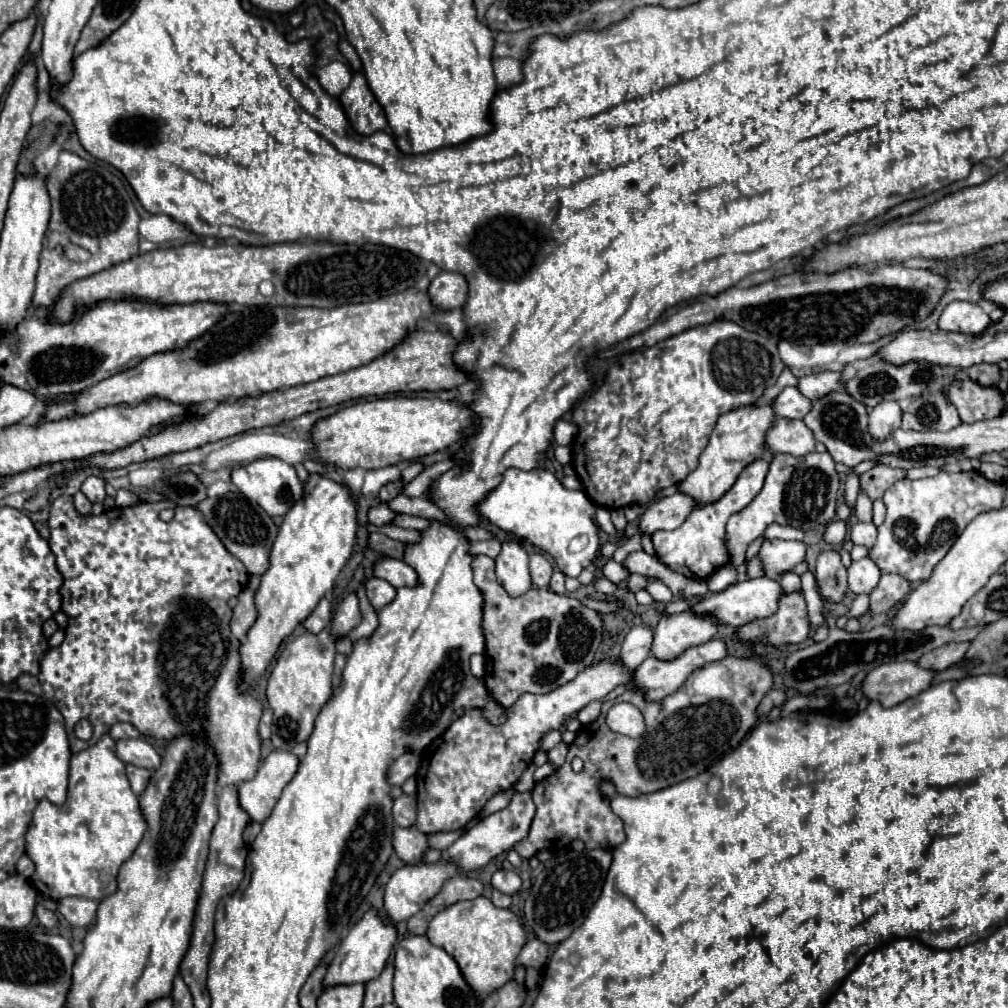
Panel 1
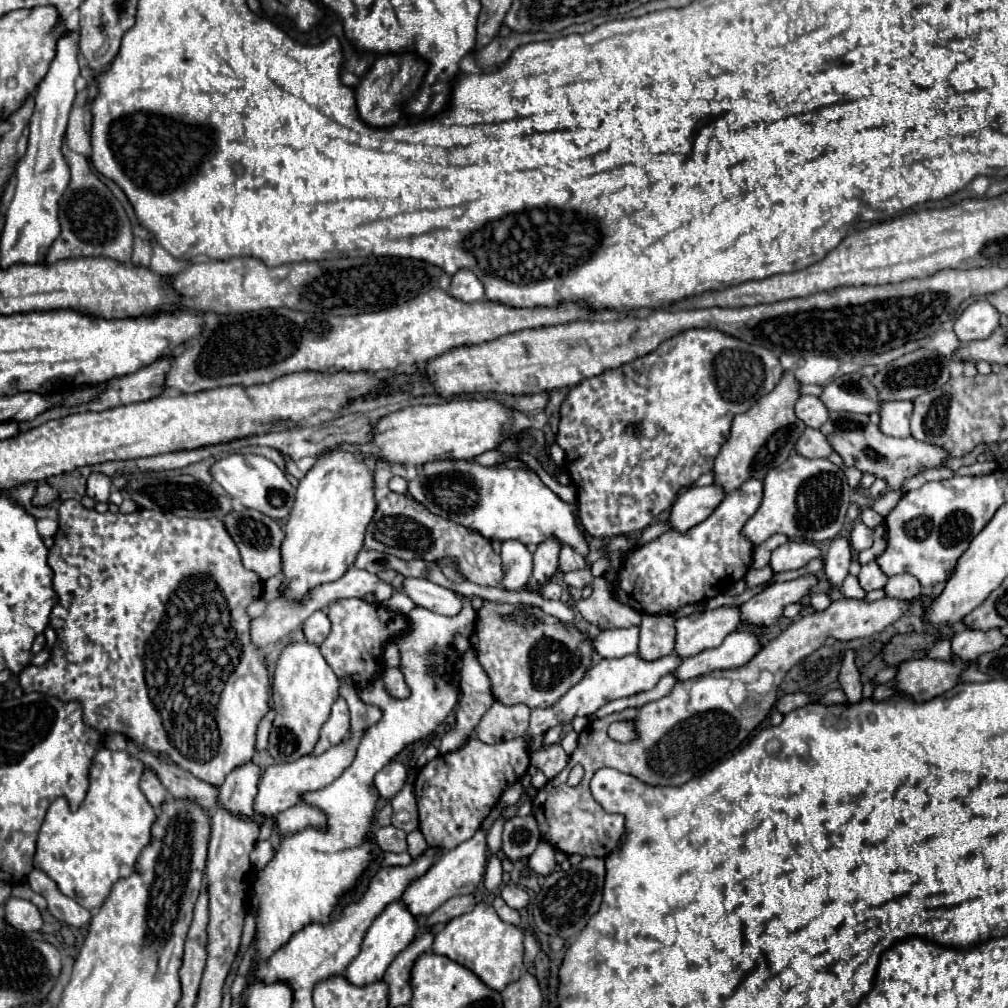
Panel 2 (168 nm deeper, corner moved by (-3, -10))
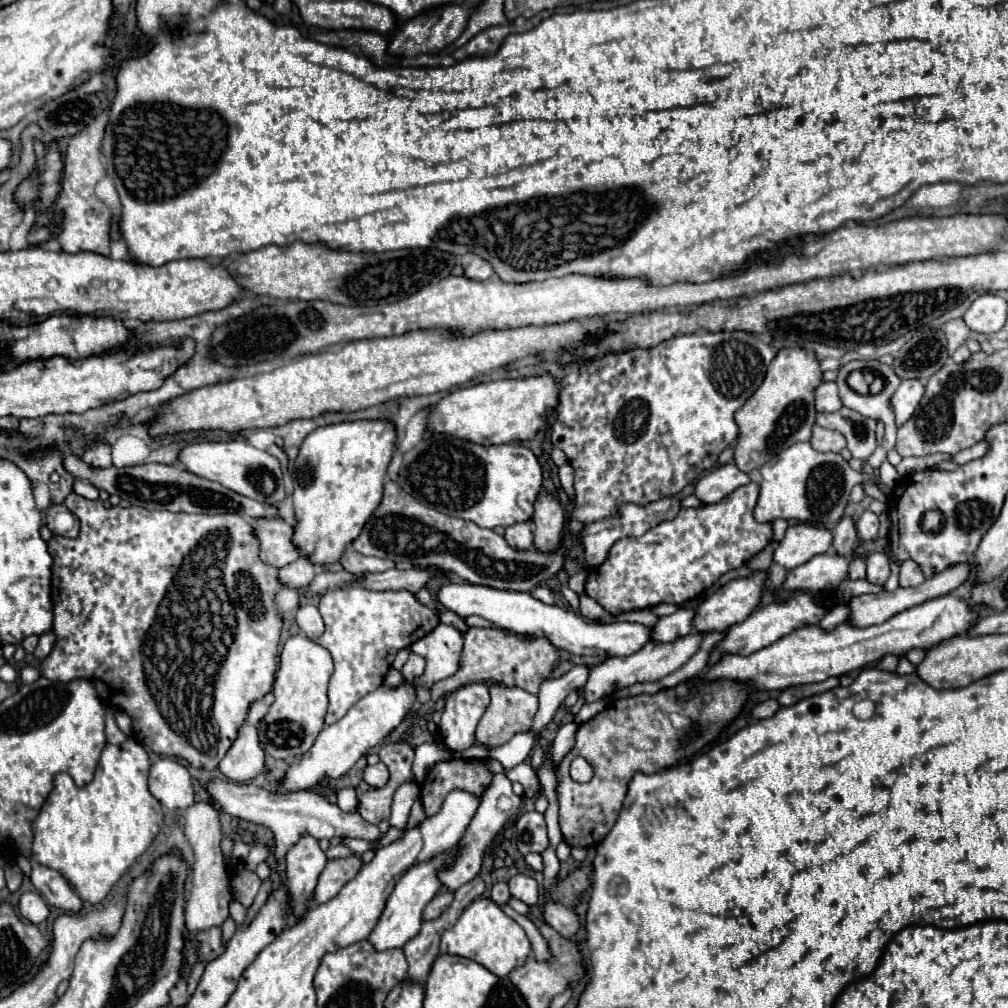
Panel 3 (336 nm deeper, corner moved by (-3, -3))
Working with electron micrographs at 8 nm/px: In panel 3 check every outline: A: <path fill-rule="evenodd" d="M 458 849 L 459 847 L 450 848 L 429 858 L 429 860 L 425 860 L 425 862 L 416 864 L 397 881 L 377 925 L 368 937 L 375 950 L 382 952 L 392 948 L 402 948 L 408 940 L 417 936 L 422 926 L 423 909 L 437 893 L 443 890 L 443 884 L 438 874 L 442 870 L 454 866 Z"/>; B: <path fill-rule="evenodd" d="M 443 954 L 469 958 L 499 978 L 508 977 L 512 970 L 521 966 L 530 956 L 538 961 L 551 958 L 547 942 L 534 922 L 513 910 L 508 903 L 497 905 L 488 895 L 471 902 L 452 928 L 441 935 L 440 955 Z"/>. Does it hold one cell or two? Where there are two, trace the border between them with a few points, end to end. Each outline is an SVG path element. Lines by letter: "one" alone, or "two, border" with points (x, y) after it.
A: one
B: two, border (500, 905), (524, 931), (530, 942), (533, 955)

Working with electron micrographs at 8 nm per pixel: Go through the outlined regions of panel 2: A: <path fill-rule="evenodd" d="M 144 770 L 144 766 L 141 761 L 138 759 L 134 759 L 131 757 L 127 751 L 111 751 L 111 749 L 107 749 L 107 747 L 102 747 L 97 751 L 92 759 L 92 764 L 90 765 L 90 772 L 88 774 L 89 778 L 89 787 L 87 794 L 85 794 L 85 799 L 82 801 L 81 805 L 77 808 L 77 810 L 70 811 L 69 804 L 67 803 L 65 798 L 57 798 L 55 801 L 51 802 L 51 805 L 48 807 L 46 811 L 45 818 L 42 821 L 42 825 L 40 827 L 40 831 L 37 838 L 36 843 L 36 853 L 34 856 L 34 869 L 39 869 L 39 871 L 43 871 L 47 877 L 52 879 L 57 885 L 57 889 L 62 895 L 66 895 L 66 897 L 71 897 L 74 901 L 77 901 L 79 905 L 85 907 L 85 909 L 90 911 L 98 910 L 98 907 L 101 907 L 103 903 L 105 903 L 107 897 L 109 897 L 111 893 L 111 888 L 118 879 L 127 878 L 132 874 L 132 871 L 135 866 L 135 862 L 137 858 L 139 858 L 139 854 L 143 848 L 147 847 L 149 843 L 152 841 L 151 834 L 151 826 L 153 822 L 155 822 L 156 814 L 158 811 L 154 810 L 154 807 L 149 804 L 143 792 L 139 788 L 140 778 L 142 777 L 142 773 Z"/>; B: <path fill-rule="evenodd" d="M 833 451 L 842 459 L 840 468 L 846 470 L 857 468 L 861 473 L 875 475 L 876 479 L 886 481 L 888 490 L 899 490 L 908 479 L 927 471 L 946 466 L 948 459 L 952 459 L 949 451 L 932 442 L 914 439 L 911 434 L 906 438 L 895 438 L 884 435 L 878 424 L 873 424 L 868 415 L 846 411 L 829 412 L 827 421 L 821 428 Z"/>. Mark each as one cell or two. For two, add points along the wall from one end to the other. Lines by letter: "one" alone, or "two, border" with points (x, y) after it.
A: one
B: one

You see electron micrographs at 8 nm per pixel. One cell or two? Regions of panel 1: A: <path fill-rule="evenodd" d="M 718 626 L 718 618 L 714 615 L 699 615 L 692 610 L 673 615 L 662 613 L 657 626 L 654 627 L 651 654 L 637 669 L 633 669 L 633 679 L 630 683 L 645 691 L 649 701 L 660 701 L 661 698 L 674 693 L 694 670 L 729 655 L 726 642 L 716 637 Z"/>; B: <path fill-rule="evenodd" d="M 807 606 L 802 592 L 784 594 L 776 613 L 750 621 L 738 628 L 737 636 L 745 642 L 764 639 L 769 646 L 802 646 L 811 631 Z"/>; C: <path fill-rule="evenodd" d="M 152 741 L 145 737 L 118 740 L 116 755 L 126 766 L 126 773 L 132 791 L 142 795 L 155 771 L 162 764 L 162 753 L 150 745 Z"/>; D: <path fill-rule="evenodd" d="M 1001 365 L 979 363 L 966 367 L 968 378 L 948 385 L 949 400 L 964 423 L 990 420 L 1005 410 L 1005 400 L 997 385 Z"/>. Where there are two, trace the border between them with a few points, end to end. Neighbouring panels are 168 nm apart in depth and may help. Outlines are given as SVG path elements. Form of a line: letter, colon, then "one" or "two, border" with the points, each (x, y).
A: two, border (715, 637), (699, 644), (693, 644), (667, 660), (662, 660), (651, 654)
B: one
C: two, border (127, 764), (131, 763), (146, 768), (152, 774)
D: two, border (969, 379), (983, 386), (996, 387)

